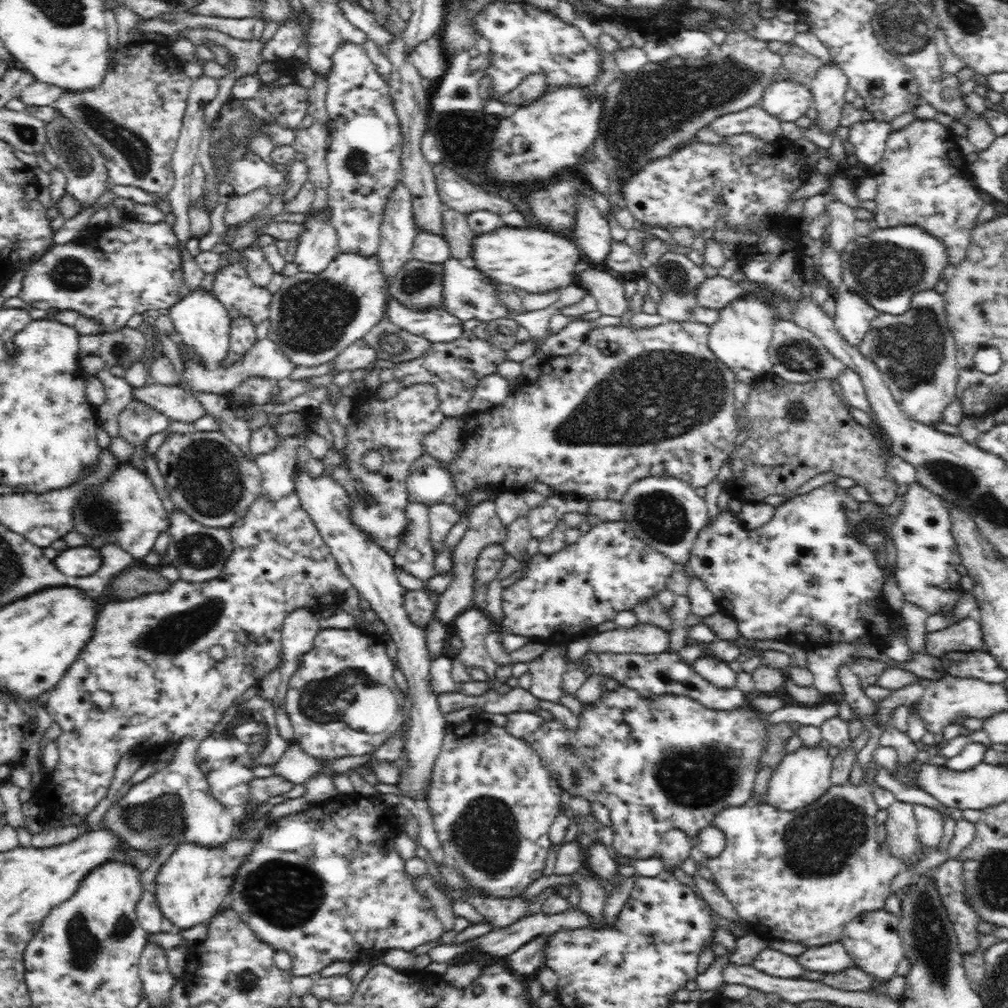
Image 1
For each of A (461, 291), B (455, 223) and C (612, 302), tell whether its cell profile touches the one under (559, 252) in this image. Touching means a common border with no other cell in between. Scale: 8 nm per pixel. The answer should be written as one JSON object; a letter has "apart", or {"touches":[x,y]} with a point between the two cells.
{"A":{"touches":[486,276]},"B":{"touches":[471,245]},"C":{"touches":[577,279]}}

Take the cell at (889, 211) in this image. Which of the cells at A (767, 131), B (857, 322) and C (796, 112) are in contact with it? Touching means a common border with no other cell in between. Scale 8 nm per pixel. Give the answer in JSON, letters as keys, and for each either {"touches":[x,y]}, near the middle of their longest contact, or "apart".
{"A":"apart","B":"apart","C":"apart"}

